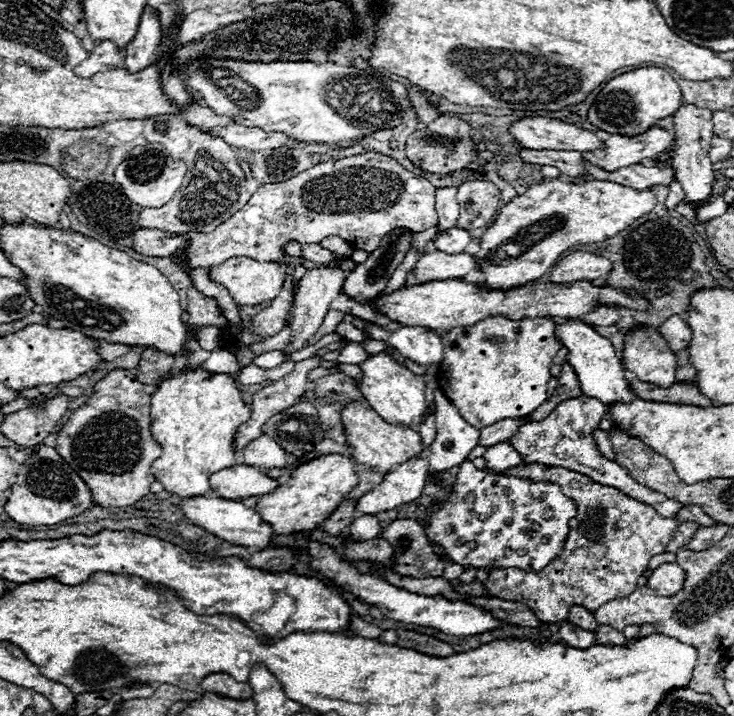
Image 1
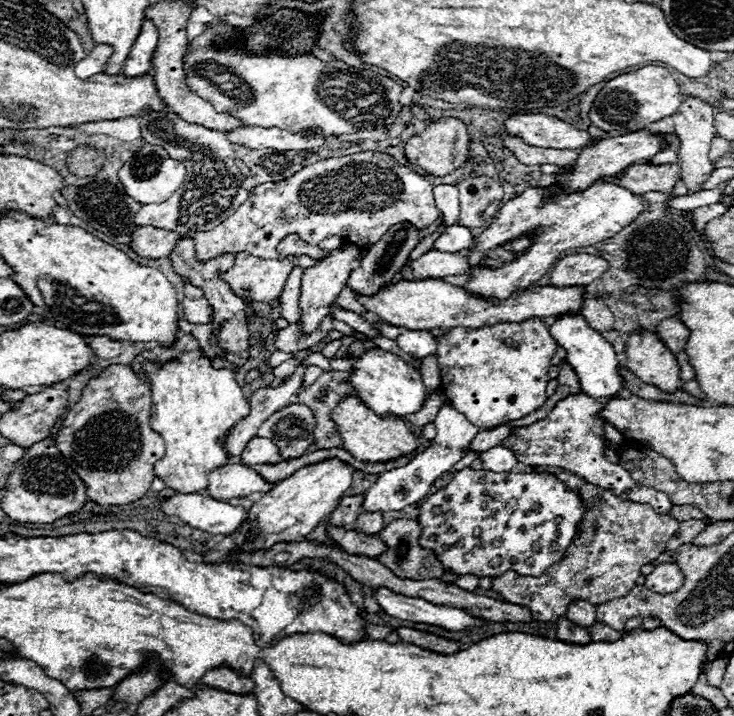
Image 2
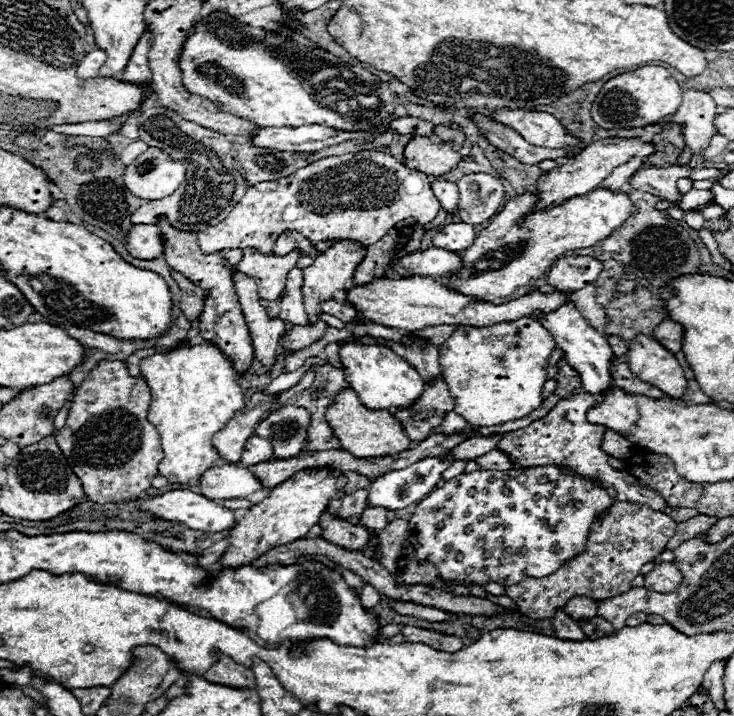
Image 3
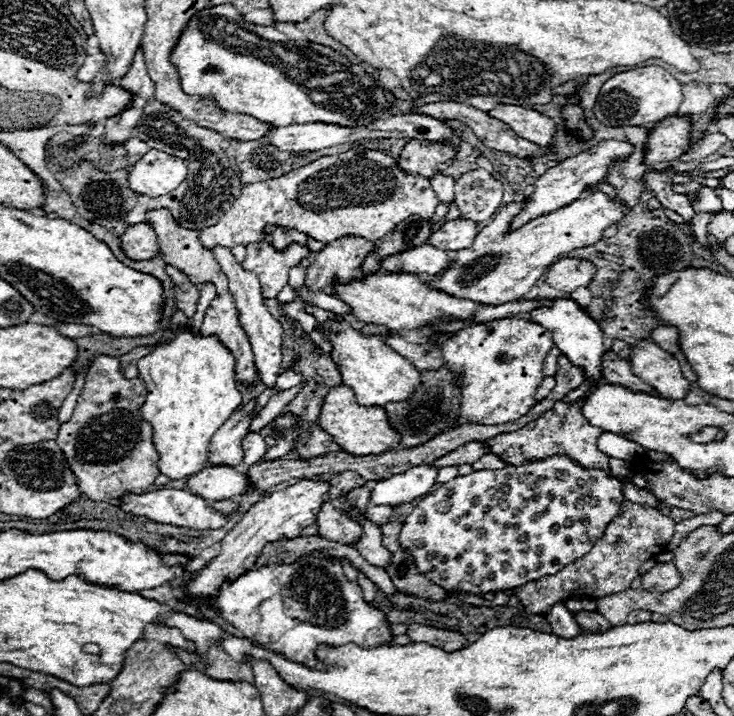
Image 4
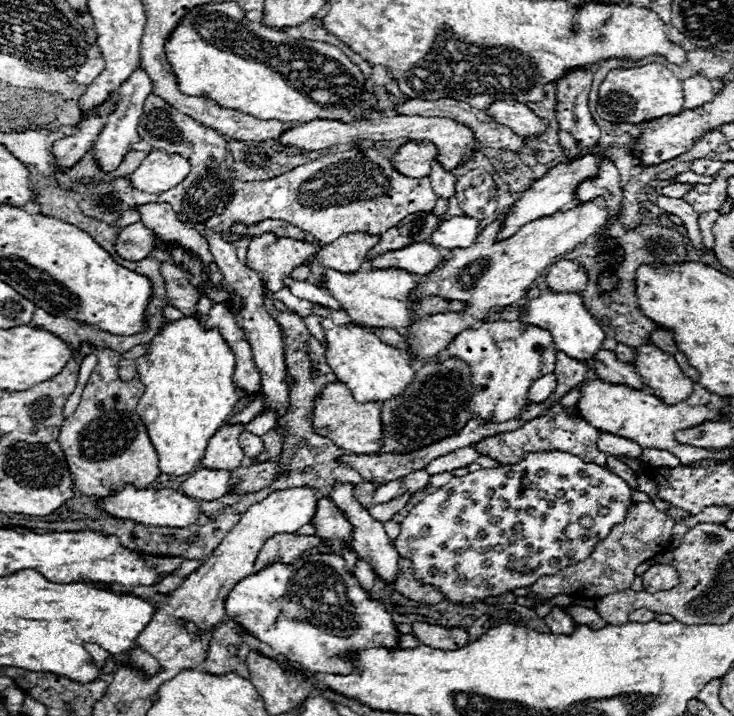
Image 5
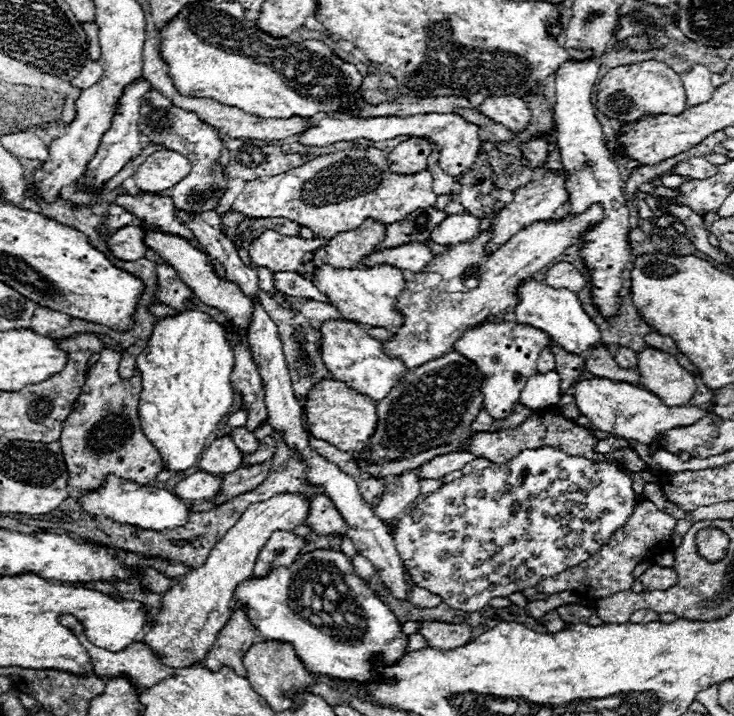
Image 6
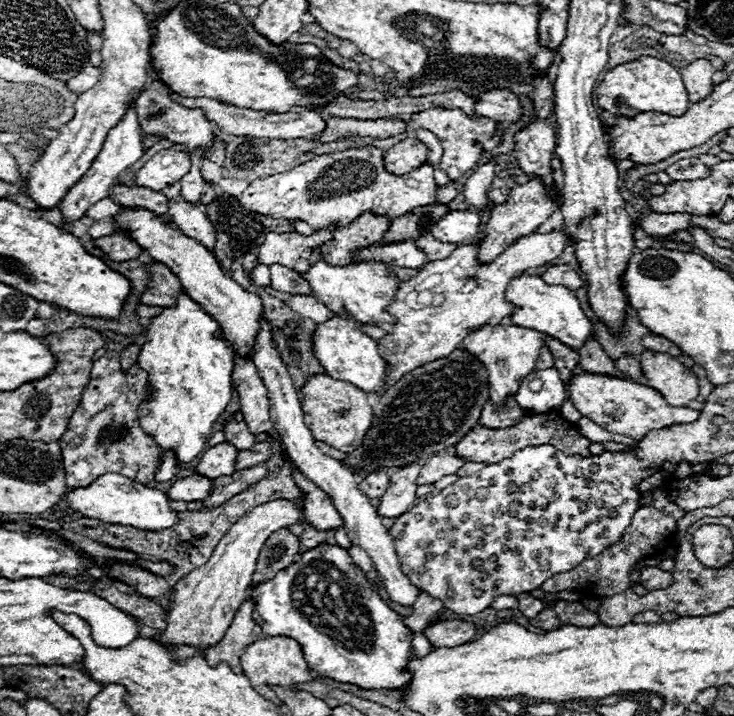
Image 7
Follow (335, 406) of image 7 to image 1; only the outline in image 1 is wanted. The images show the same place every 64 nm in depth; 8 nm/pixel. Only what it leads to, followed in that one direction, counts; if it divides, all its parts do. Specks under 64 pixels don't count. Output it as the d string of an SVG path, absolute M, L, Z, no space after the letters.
M364 402L360 404L348 404L344 412L340 412L340 420L344 424L346 444L348 452L358 464L364 464L370 470L378 470L382 474L396 470L396 466L404 464L410 458L416 458L422 452L422 440L420 434L404 424L388 424L382 420L372 408L368 408Z

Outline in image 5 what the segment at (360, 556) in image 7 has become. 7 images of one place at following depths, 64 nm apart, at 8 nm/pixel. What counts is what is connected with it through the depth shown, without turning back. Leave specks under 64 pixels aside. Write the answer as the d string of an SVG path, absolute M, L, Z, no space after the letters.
M356 560L356 566L354 566L354 576L358 578L358 582L370 592L372 586L374 586L374 570L372 566L366 564L366 560Z

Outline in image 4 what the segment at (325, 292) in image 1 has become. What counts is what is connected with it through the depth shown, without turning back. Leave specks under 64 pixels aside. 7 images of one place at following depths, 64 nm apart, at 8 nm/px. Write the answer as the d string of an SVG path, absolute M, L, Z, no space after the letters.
M346 236L332 244L326 244L316 260L306 268L306 286L310 290L332 290L334 278L340 282L348 282L356 278L360 272L356 268L362 266L368 252L372 252L374 242L364 240L362 236Z

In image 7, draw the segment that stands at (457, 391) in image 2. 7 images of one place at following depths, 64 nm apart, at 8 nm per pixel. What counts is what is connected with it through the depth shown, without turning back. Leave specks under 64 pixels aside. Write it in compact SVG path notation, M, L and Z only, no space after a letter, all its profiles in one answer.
M484 326L476 332L470 332L470 336L466 336L460 348L474 354L486 366L490 378L490 398L494 400L494 404L502 404L506 396L516 394L524 376L534 370L542 346L544 346L544 334L536 330L522 326Z

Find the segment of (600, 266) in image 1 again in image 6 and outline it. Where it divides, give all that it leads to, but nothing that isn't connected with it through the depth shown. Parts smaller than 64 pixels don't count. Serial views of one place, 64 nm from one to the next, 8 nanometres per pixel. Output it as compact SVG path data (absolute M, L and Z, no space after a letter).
M558 262L544 274L544 284L552 288L568 288L572 292L578 292L586 286L586 280L572 264Z

